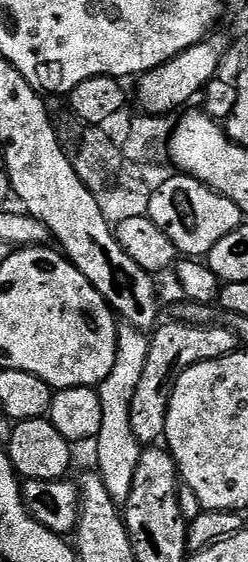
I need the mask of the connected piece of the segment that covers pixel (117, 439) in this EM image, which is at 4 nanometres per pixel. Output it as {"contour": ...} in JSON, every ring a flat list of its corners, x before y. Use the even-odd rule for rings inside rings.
{"contour":[[126,325,120,326,113,373,109,373,109,377,105,377,105,381,97,388,102,412,100,433,93,440,95,459,99,462,97,473,105,481,105,489,109,489,109,497,113,497,120,505,126,504,133,489,133,473,137,473,137,461,144,450,133,433,131,402,133,393,137,393,137,385,141,385,141,373,145,373,145,361,149,357,150,348,148,332]]}

